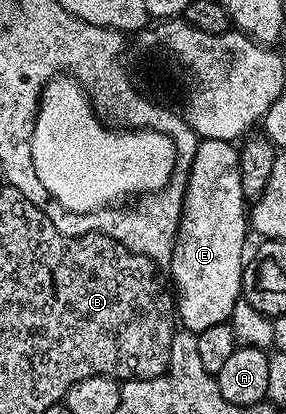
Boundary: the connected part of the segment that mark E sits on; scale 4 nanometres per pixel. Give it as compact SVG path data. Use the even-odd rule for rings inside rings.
M201 140L195 150L195 158L191 162L191 170L186 180L183 211L169 271L178 321L186 331L194 334L226 323L237 302L242 299L241 274L247 260L247 197L245 184L243 179L241 180L241 163L242 157L230 141Z

